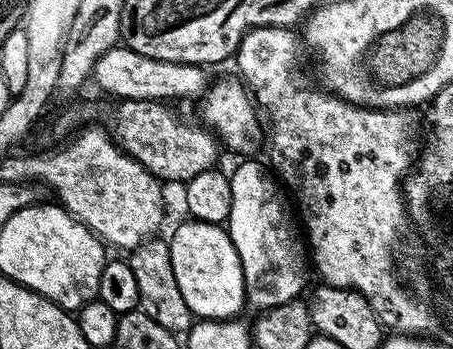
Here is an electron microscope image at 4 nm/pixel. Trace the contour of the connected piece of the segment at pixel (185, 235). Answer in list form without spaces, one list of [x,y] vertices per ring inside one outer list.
[[[192,217],[186,218],[186,223],[181,223],[173,231],[173,236],[168,236],[169,252],[171,253],[171,269],[175,269],[175,281],[179,285],[179,293],[183,293],[183,301],[187,301],[187,305],[193,310],[194,316],[198,320],[232,320],[234,317],[240,316],[241,306],[246,306],[246,294],[243,265],[240,264],[239,253],[236,252],[235,245],[229,236],[228,230],[222,224],[208,223],[207,221],[199,221]]]

